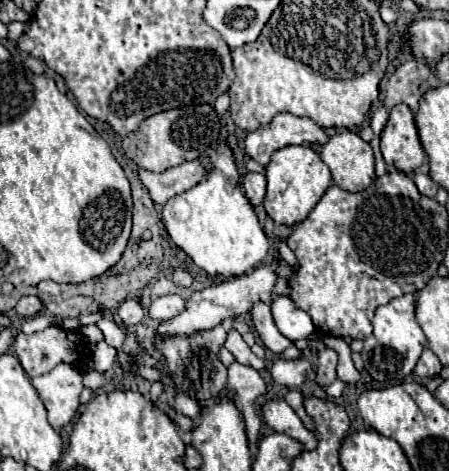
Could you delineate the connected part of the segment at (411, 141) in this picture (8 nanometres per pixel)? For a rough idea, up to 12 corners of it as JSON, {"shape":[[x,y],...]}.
{"shape":[[408,106],[390,110],[380,150],[400,172],[424,162]]}

